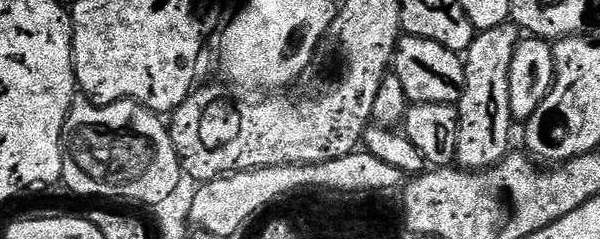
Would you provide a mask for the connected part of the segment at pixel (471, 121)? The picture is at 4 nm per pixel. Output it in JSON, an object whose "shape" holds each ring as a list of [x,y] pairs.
{"shape":[[[506,22],[474,35],[468,52],[464,53],[465,89],[459,101],[461,125],[456,163],[466,170],[484,170],[501,163],[509,155],[515,121],[511,110],[511,58],[523,39],[516,24]]]}

